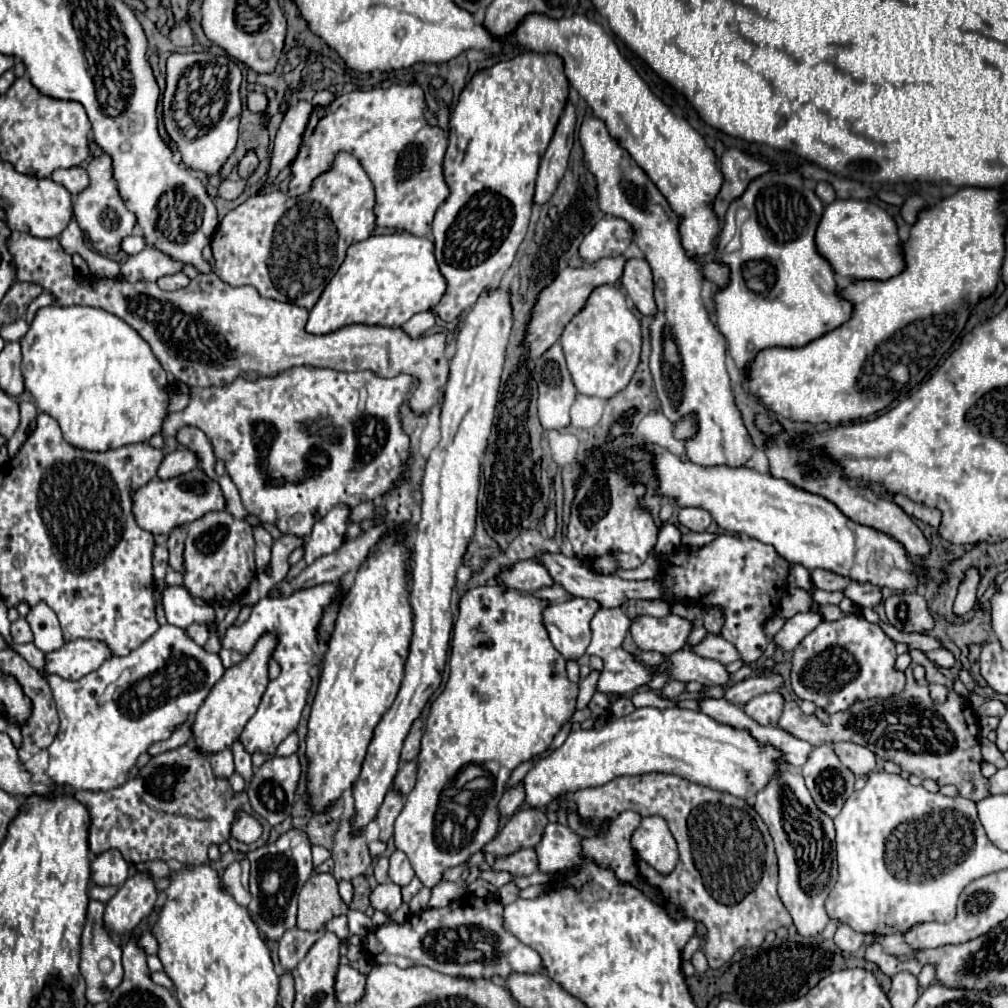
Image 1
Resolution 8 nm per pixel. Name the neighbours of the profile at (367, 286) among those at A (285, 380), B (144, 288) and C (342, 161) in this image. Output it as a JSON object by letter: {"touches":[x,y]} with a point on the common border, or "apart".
{"A":"apart","B":{"touches":[346,325]},"C":{"touches":[338,268]}}

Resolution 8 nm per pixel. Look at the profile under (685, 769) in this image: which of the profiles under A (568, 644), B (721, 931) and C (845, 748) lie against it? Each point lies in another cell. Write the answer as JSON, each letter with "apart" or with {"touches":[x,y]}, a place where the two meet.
{"A":"apart","B":{"touches":[666,773]},"C":"apart"}

